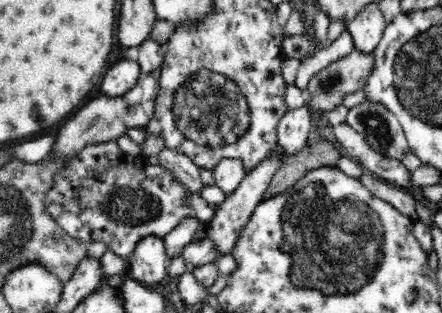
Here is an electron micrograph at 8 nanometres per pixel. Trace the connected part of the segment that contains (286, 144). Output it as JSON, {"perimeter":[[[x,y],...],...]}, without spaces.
{"perimeter":[[[307,106],[297,109],[289,109],[282,117],[278,128],[278,144],[283,148],[287,156],[295,155],[307,145],[310,133],[312,117]]]}

